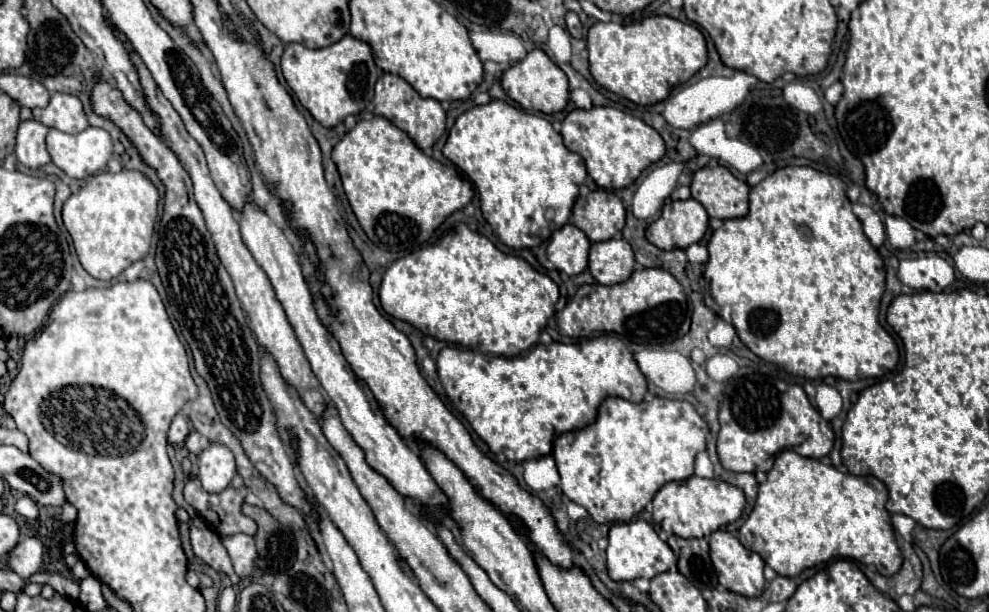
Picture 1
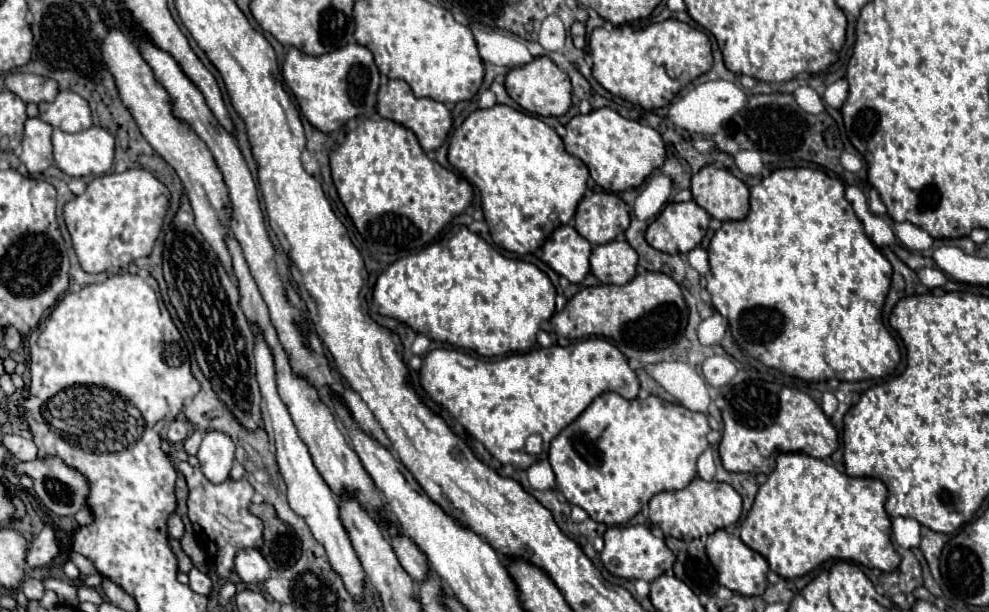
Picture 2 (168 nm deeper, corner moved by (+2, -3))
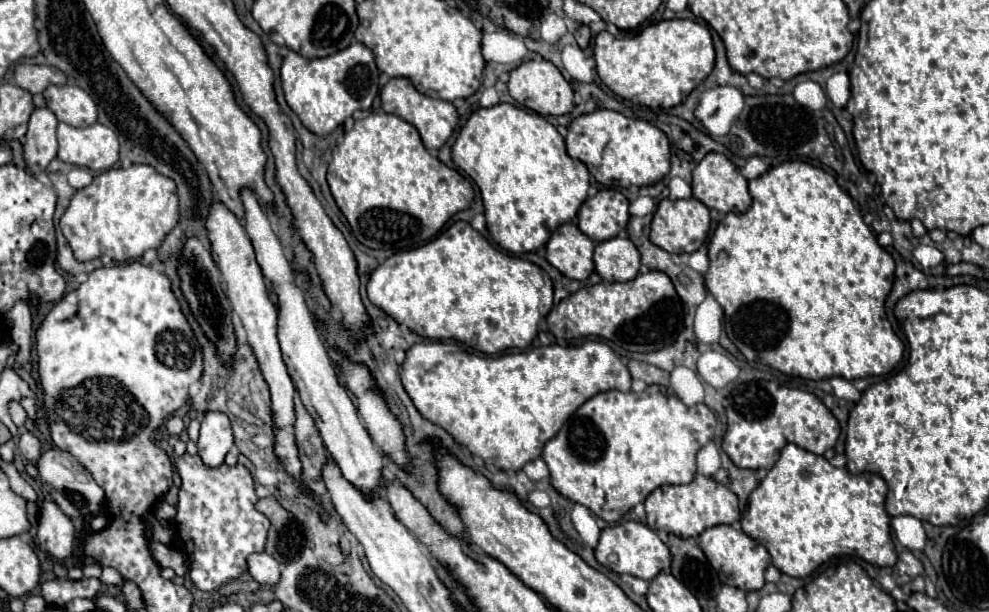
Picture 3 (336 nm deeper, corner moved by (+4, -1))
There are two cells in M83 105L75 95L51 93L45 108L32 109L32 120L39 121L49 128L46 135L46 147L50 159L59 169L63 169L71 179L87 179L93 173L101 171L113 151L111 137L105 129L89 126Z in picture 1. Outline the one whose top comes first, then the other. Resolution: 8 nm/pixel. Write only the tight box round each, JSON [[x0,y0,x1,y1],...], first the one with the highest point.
[[32,92,90,133],[46,127,113,179]]

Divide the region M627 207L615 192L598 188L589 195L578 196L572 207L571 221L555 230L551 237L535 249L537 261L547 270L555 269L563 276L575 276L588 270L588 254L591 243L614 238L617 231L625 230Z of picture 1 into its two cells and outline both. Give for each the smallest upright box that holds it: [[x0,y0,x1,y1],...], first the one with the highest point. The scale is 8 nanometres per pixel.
[[571,188,627,243],[535,221,590,277]]

